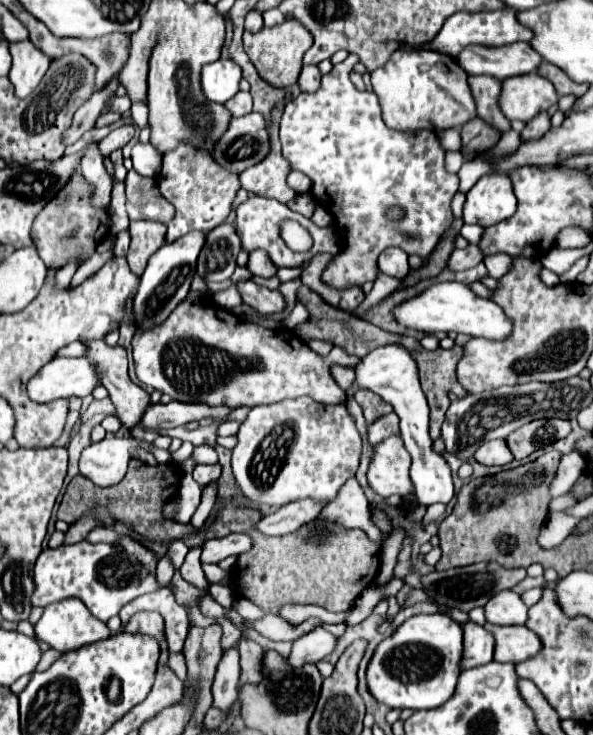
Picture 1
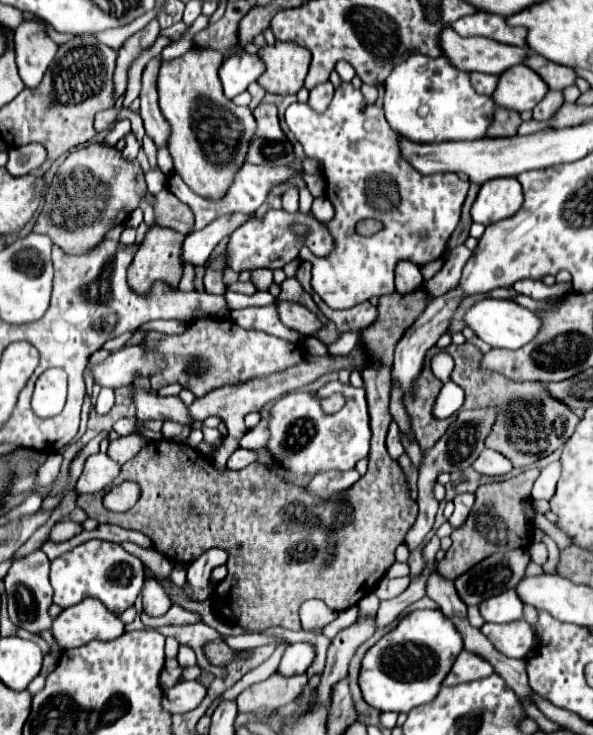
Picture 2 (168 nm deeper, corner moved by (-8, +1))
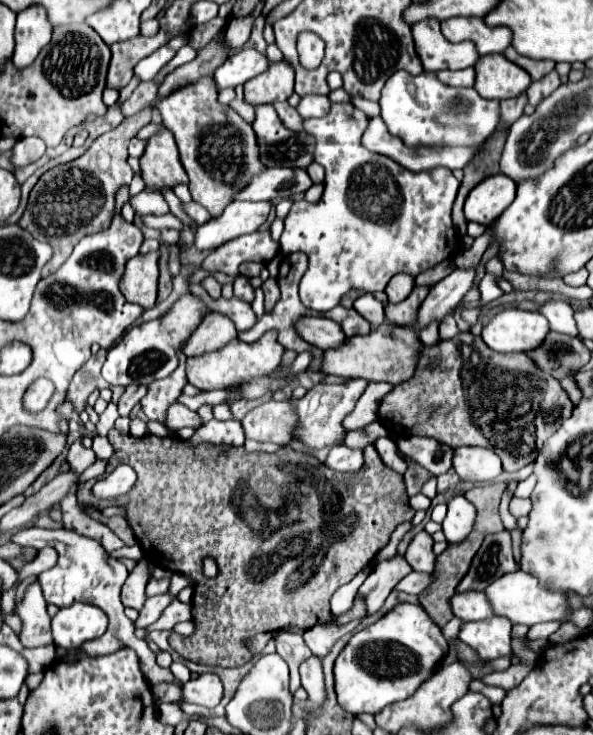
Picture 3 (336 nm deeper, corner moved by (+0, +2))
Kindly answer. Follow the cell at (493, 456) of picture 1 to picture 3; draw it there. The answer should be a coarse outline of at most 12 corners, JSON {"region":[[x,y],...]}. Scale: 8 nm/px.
{"region":[[457,448],[453,468],[465,482],[491,482],[503,472],[495,452]]}

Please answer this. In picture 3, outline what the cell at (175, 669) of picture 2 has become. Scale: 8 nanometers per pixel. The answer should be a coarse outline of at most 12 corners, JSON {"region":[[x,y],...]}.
{"region":[[173,682],[151,686],[155,702],[177,702],[181,688]]}

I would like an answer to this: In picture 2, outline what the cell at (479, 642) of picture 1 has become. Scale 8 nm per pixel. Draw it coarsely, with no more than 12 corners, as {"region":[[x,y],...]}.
{"region":[[461,651],[443,687],[483,679],[493,673],[485,659]]}

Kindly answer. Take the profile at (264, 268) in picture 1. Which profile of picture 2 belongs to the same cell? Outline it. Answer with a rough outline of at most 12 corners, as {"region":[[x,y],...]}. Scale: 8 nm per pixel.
{"region":[[251,271],[251,281],[257,291],[267,291],[273,283],[273,271]]}

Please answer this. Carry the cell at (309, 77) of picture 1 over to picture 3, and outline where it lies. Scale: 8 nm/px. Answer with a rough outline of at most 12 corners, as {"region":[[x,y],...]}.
{"region":[[307,94],[297,112],[301,118],[327,114],[331,102],[327,96]]}

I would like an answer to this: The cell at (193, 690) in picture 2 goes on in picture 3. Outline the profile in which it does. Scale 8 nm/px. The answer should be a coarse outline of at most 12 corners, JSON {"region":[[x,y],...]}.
{"region":[[211,672],[183,684],[183,698],[215,708],[223,698],[221,680]]}

